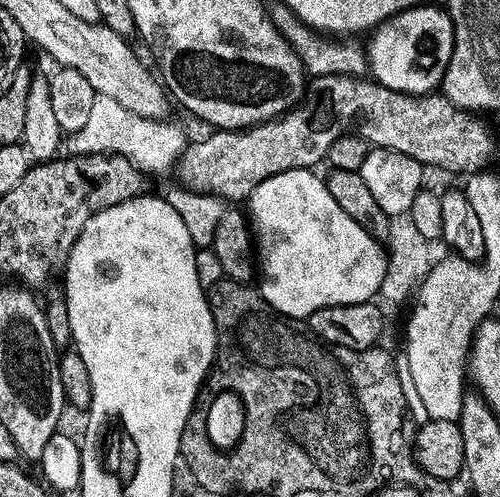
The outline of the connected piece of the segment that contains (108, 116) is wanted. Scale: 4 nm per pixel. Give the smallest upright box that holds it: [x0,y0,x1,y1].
[68,97,188,173]

